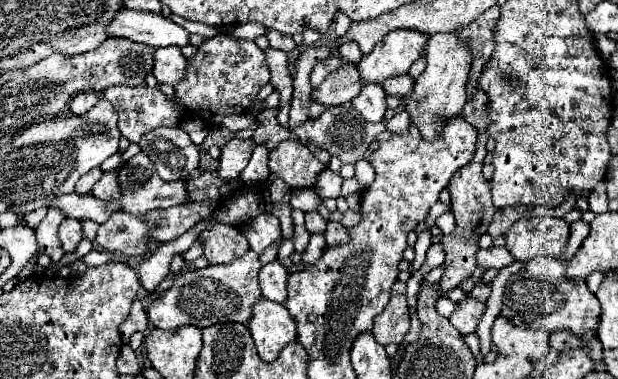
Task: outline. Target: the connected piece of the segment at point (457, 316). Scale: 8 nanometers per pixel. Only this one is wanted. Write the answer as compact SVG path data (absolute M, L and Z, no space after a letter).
M471 295L465 297L465 301L459 301L457 303L457 309L453 313L453 317L449 317L449 321L453 323L453 327L465 337L469 333L475 333L479 321L481 321L481 315L485 311L485 303L481 301L475 301Z

